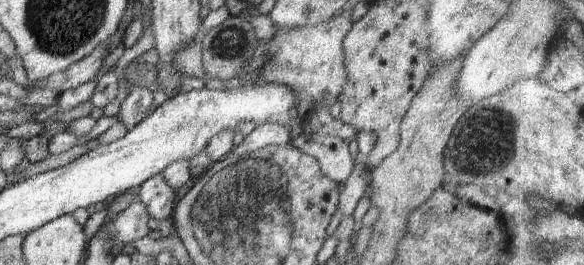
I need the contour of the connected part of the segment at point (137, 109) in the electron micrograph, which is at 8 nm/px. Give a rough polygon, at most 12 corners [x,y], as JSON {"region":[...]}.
{"region":[[138,87],[120,101],[128,130],[153,113],[152,92]]}

